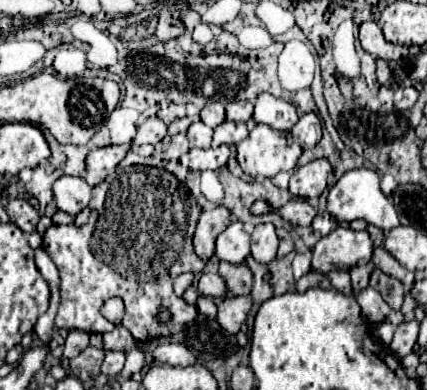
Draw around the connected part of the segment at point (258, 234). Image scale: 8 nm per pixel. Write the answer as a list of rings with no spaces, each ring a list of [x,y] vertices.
[[[261,223],[251,233],[251,255],[259,263],[271,263],[277,255],[279,239],[275,235],[273,223]]]

